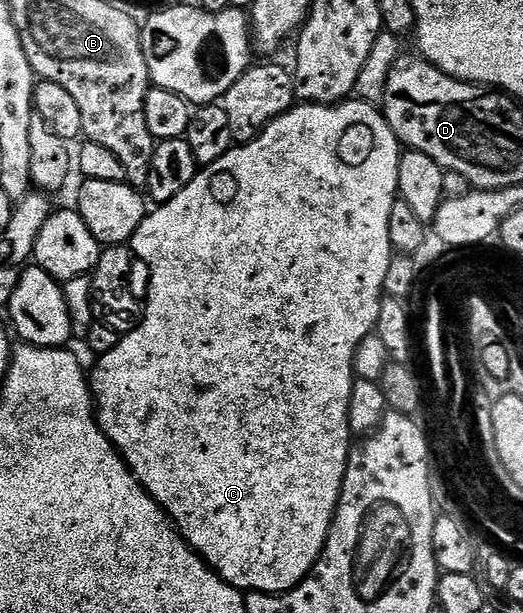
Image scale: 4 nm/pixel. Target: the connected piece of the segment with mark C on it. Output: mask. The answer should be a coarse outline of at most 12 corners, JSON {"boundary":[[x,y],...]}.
{"boundary":[[298,102],[142,219],[94,411],[224,582],[326,545],[400,145]]}

